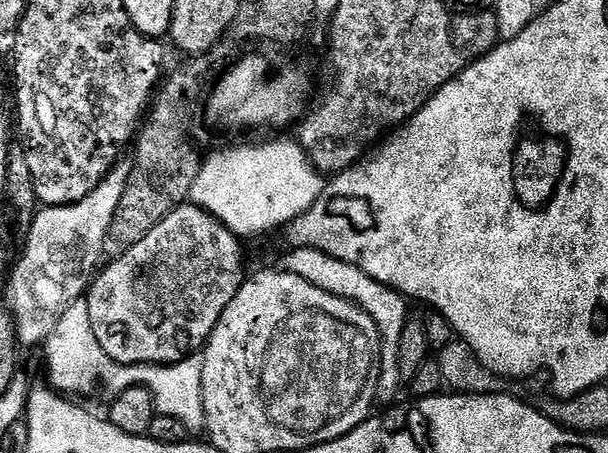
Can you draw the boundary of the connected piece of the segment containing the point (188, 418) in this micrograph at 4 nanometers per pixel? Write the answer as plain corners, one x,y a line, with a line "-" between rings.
86,299
75,300
65,310
63,317
53,326
53,334
45,341
47,348
47,372
51,375
50,387
60,394
91,392
103,387
110,394
118,394
133,386
145,386
155,399
155,411
160,416
172,416
187,427
188,433
202,433
205,422
203,401
203,361
192,354
176,364
118,364
97,342
93,326
89,322
89,306

